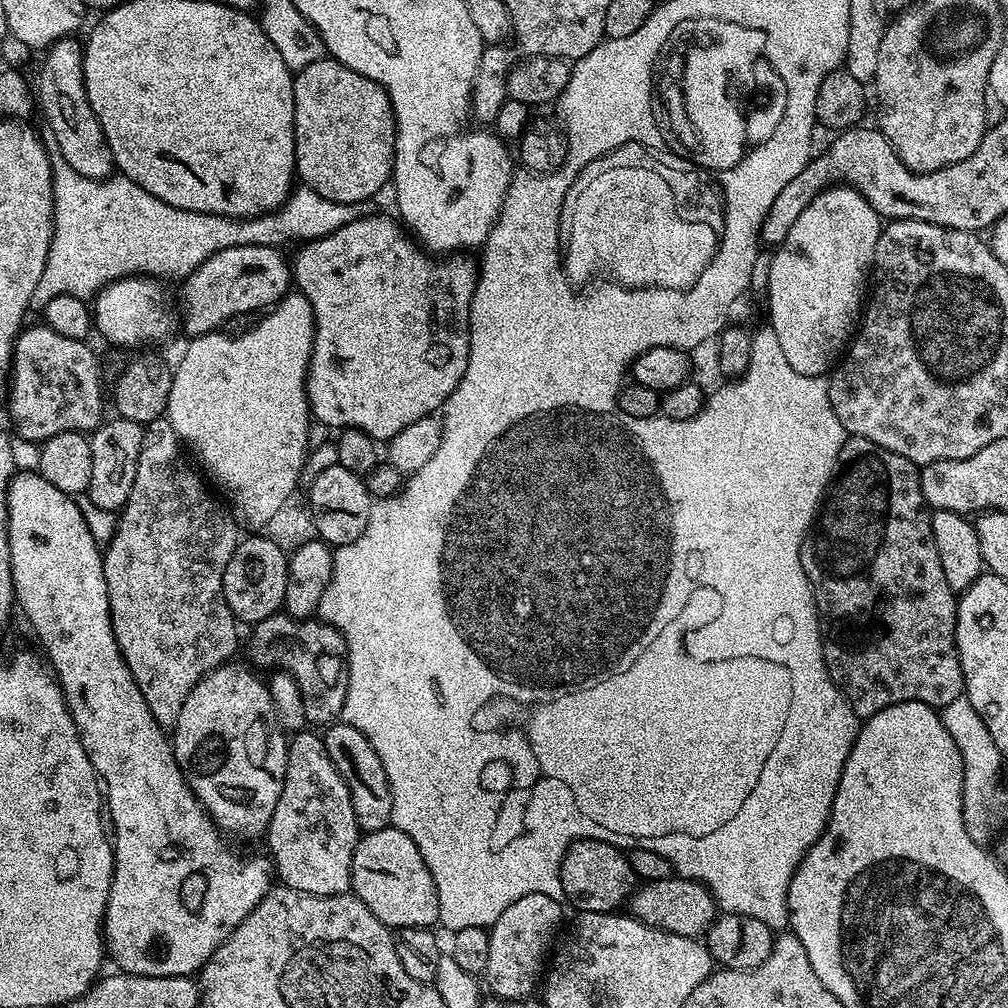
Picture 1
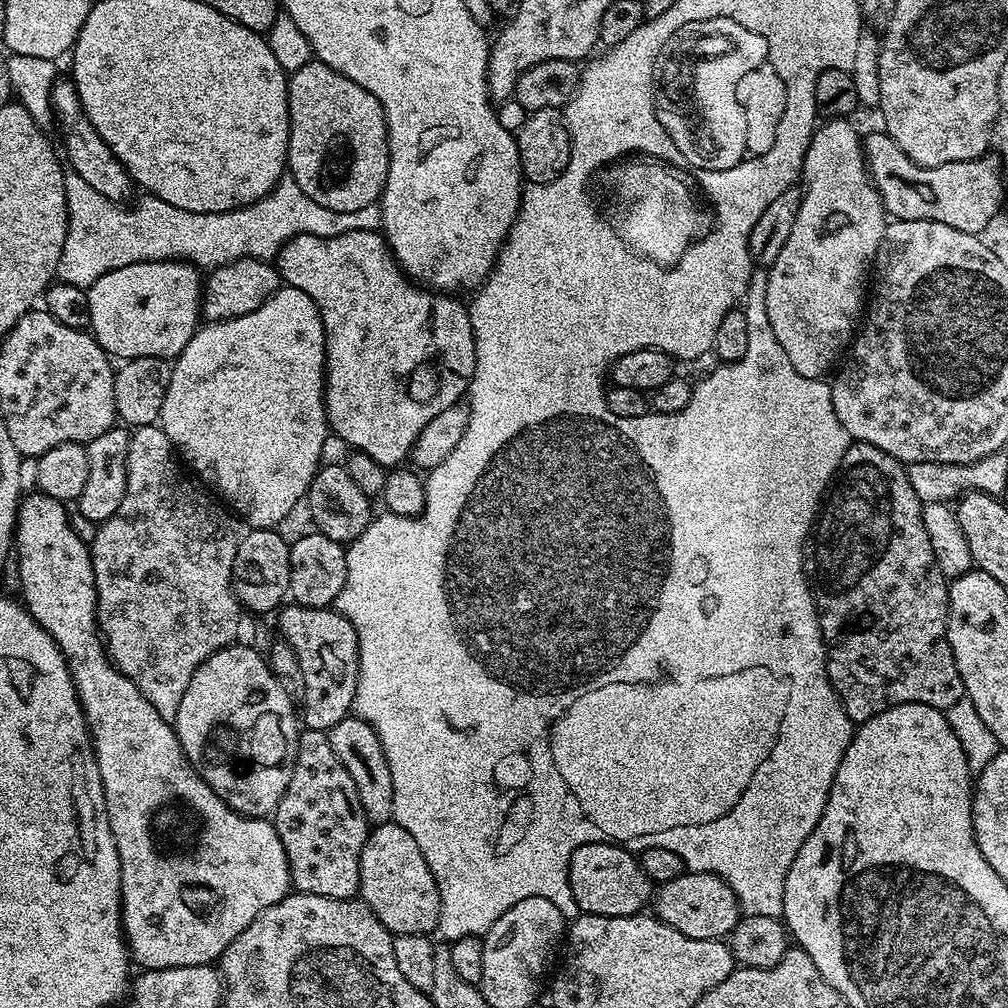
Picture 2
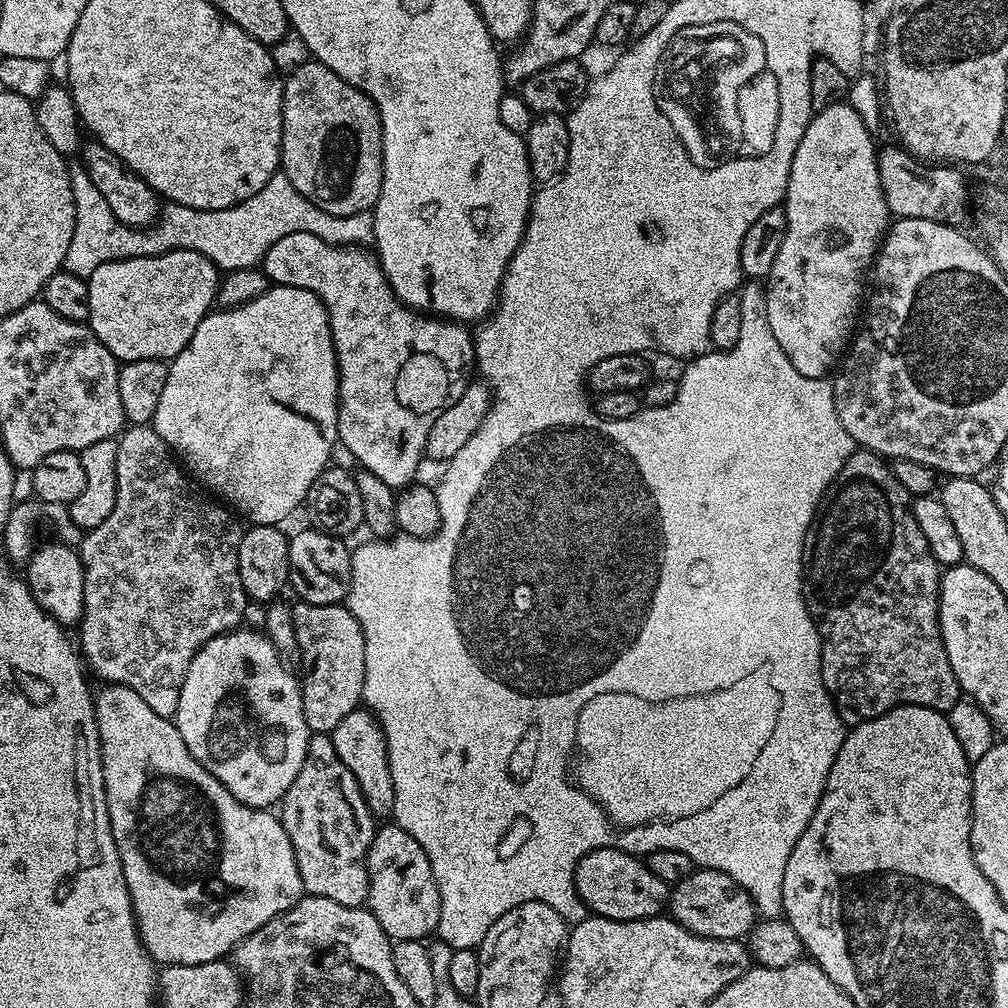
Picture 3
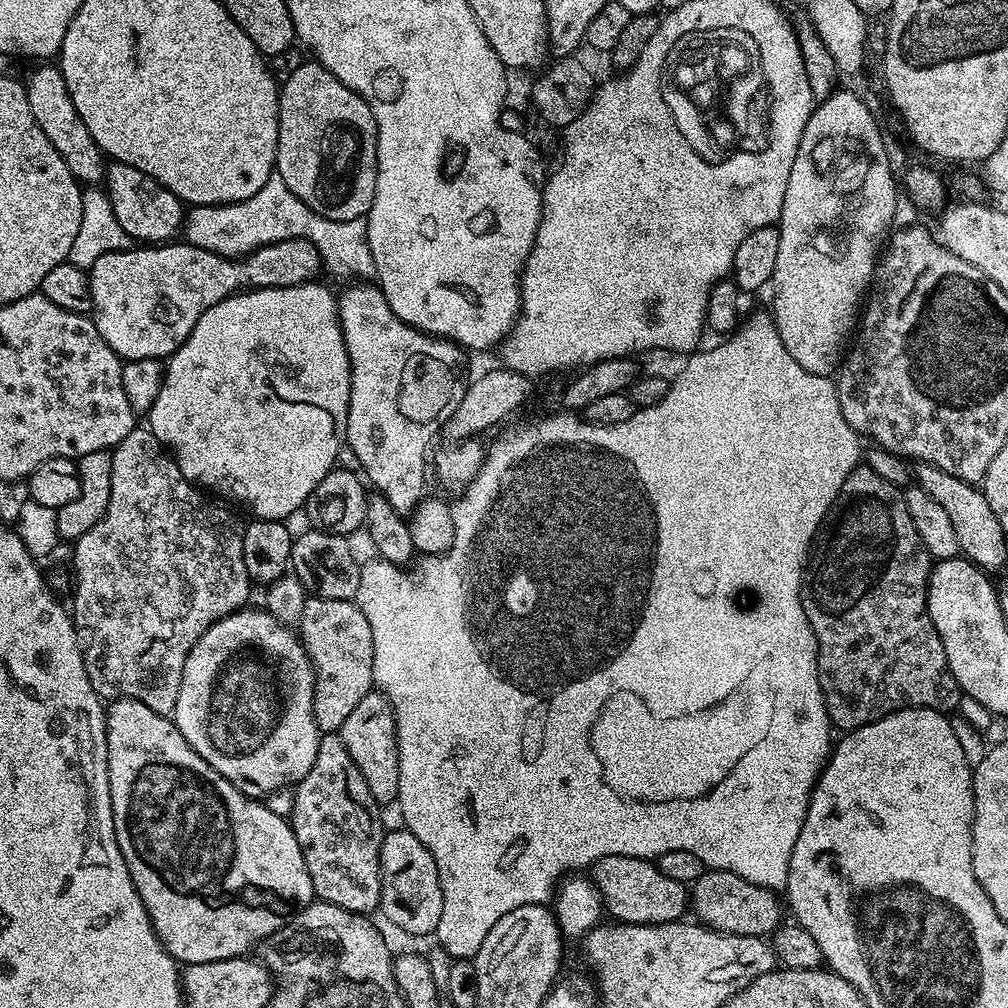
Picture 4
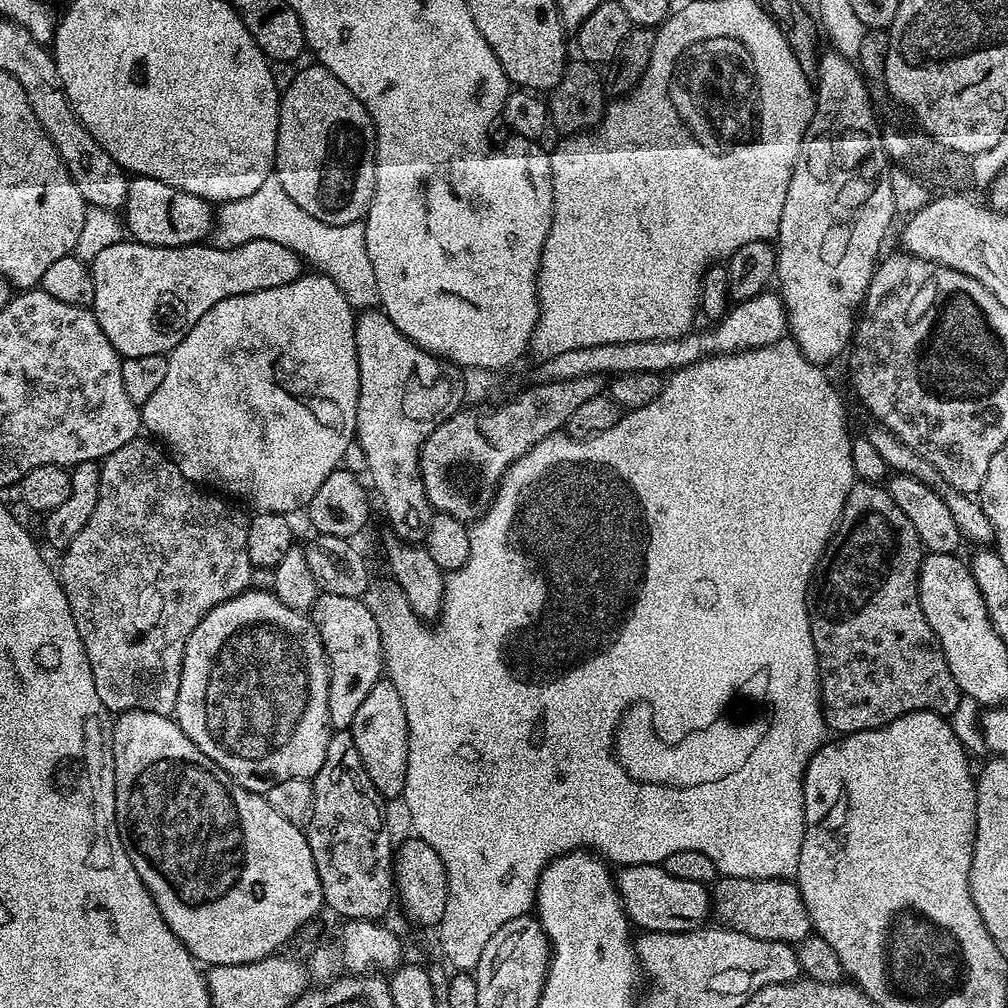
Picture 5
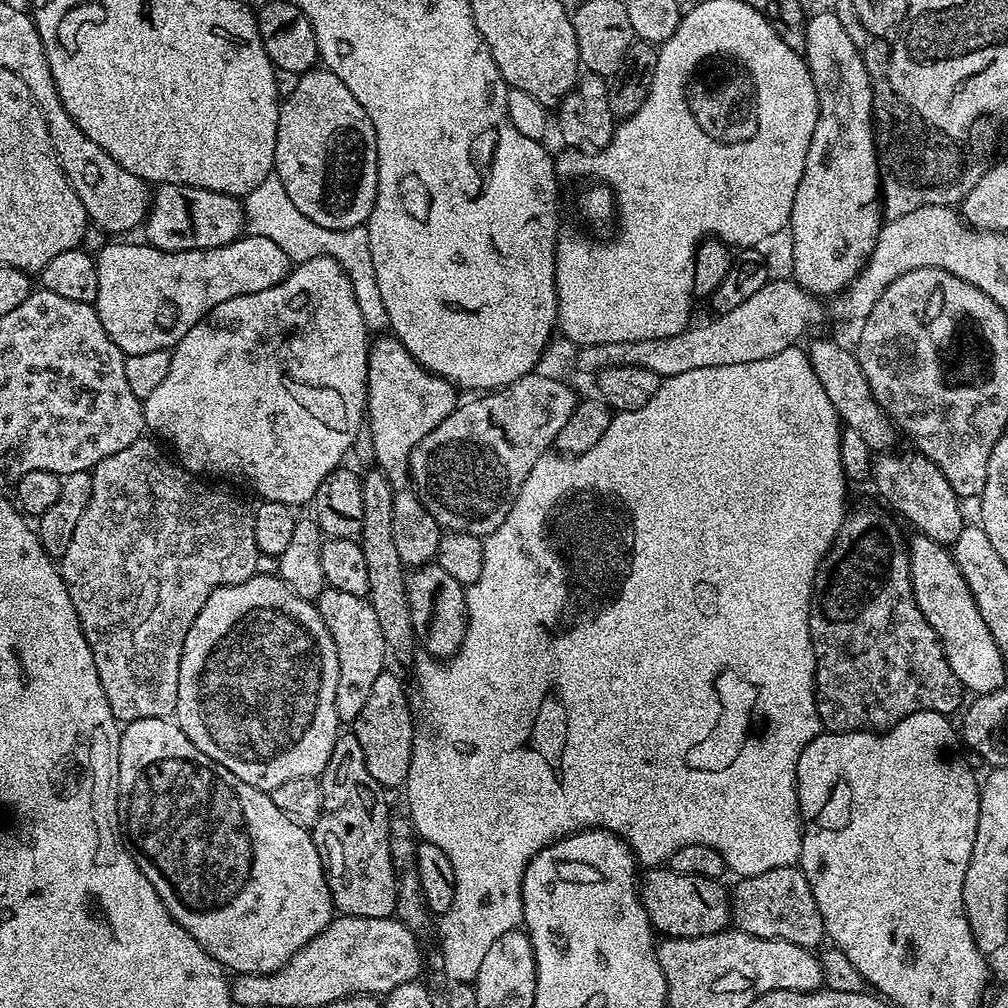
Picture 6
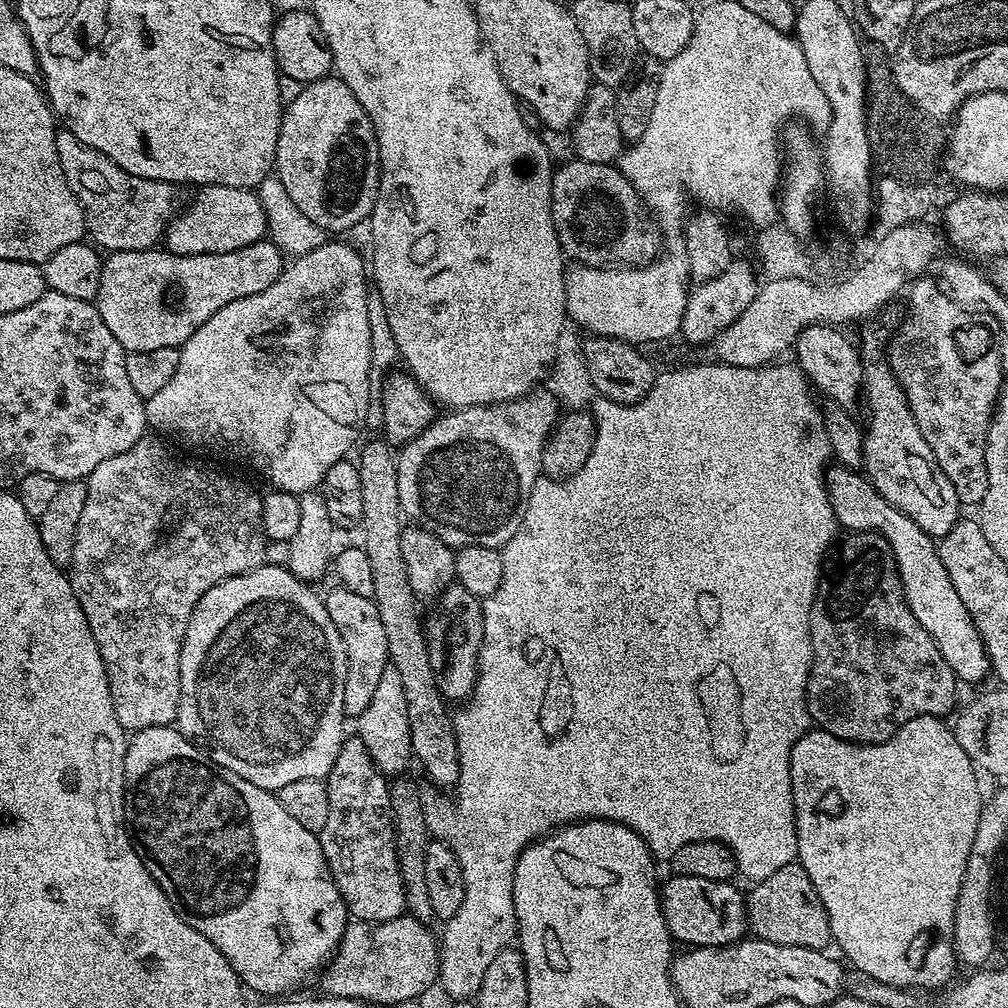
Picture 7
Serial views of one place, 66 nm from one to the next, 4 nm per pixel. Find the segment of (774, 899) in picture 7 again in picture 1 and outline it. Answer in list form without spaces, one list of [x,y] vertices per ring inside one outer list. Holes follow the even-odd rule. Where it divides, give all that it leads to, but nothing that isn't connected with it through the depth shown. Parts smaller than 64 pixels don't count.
[[[675,874],[658,882],[641,883],[630,897],[631,904],[630,914],[636,920],[651,928],[679,936],[703,937],[709,926],[718,919],[718,905],[711,890],[705,884]]]

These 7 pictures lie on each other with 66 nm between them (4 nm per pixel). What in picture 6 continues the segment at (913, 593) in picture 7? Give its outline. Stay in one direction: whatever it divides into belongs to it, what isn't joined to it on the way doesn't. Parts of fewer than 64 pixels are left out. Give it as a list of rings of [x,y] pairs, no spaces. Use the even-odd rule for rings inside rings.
[[[916,534],[913,537],[907,545],[914,598],[926,622],[934,626],[934,634],[938,634],[942,642],[950,670],[958,674],[961,684],[972,694],[996,692],[1005,687],[1006,665],[1002,662],[998,642],[994,642],[990,626],[986,626],[982,614],[978,614],[978,602],[974,602],[974,594],[970,594],[970,586],[966,586],[966,578],[962,578],[951,551],[925,536]]]

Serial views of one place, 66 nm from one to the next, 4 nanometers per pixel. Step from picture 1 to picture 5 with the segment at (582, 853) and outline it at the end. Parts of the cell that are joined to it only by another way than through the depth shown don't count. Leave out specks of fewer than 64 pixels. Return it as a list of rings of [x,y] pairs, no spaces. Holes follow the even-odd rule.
[[[626,864],[615,877],[624,913],[637,929],[640,927],[644,932],[689,932],[709,923],[712,912],[709,885],[674,878],[674,874],[658,864]]]

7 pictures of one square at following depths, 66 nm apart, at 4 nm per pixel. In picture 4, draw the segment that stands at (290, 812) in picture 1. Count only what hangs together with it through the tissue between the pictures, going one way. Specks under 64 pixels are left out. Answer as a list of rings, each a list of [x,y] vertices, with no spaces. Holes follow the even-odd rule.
[[[321,735],[314,766],[310,766],[300,783],[295,785],[294,810],[290,817],[294,838],[298,838],[302,858],[306,858],[306,870],[310,870],[316,900],[325,900],[327,904],[342,906],[342,910],[361,914],[372,914],[372,911],[375,913],[379,909],[382,890],[380,851],[386,831],[386,825],[380,821],[380,812],[381,805],[377,804],[374,794],[370,794],[370,786],[366,786],[362,770],[354,766],[354,758],[346,754],[346,746],[342,746],[340,735]]]

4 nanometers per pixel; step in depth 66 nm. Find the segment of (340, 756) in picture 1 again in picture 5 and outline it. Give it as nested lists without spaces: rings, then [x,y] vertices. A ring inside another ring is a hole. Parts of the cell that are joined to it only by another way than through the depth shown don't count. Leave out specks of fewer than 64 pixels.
[[[381,678],[370,689],[362,706],[358,706],[358,714],[354,714],[350,731],[354,746],[358,746],[358,758],[362,758],[362,766],[366,766],[370,782],[374,782],[374,790],[378,790],[378,794],[385,801],[392,800],[395,796],[396,799],[403,797],[408,761],[408,727],[406,710],[402,706],[402,694],[398,694],[391,680]]]

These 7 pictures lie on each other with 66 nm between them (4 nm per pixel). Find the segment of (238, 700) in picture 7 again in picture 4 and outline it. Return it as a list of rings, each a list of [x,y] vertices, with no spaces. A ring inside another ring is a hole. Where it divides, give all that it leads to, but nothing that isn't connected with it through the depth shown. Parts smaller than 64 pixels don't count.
[[[267,610],[248,611],[232,612],[226,618],[214,622],[208,627],[206,634],[202,634],[202,638],[198,638],[198,642],[194,642],[194,646],[186,658],[186,666],[182,670],[182,686],[178,690],[174,723],[176,729],[182,734],[182,738],[186,738],[186,742],[190,742],[193,750],[202,758],[206,758],[206,762],[210,762],[210,766],[214,766],[214,770],[218,770],[218,774],[222,774],[222,778],[226,778],[234,786],[238,786],[238,790],[242,790],[250,797],[267,798],[274,790],[299,784],[300,779],[310,770],[310,766],[314,766],[314,758],[318,754],[318,742],[322,735],[320,727],[316,725],[316,715],[314,714],[316,671],[312,669],[308,652],[300,643],[299,635],[289,625],[278,622]]]

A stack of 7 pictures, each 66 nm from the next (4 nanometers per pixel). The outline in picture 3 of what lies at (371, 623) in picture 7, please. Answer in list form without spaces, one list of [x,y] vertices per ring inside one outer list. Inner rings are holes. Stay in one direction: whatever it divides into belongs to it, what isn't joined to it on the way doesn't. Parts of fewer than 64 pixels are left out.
[[[296,602],[292,604],[292,617],[296,623],[300,660],[312,664],[312,669],[302,676],[308,730],[312,734],[331,734],[334,726],[338,726],[346,714],[361,707],[364,699],[366,642],[362,626],[343,603],[318,606]]]

